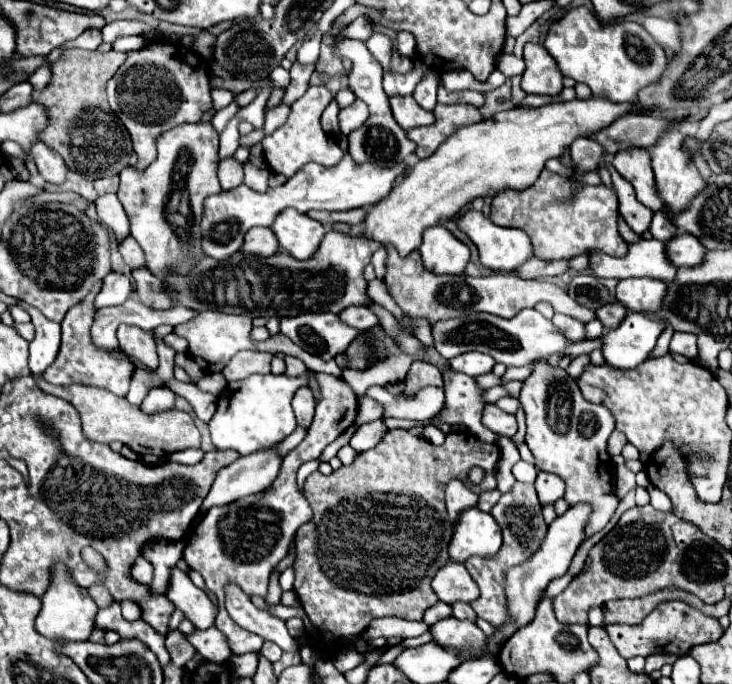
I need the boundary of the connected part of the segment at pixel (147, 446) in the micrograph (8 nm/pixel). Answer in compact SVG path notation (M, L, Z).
M33 376L37 386L53 396L59 396L75 406L75 410L81 416L83 432L91 440L111 444L111 442L123 442L137 454L155 454L155 456L169 456L173 452L185 450L185 448L197 448L201 444L199 430L193 422L193 418L187 412L179 410L167 410L161 414L143 414L139 406L133 406L127 402L127 398L119 398L107 390L91 388L91 386L53 386L43 380L43 376Z

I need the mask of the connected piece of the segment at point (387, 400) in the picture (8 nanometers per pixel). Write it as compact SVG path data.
M371 386L365 394L369 398L373 398L375 402L379 402L385 410L385 416L391 416L391 418L429 420L429 418L437 416L445 404L443 388L435 388L435 386L421 388L413 398L389 394L381 386Z

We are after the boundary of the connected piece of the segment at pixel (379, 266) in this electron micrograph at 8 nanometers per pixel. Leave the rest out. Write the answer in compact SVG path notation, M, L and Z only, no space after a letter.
M384 247L378 249L371 258L371 264L374 267L376 277L383 279L386 273L385 262L387 258L387 252Z

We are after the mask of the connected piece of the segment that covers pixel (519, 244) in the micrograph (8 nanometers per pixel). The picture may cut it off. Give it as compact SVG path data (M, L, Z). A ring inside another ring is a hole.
M467 210L465 214L455 218L455 224L459 226L461 232L465 232L471 242L477 246L479 252L479 260L485 268L491 268L495 272L513 272L517 270L525 260L529 260L531 254L531 244L529 238L525 236L525 232L521 230L513 230L513 228L501 228L497 224L493 224L483 212L479 210Z

